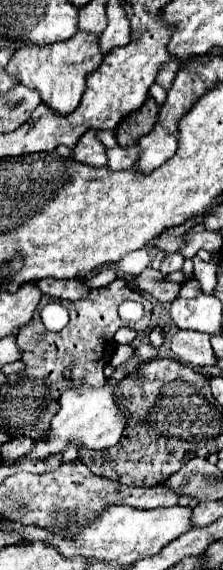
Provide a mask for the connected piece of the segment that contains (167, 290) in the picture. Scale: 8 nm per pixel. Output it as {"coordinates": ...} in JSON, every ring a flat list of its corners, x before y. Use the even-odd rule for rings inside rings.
{"coordinates":[[146,268,142,270,140,274,134,276,134,286,138,290,146,290,152,298,156,298,158,302,172,302,178,298,178,290,180,290,180,284,178,282,170,282,170,280,164,280,164,276,154,270,154,268]]}

